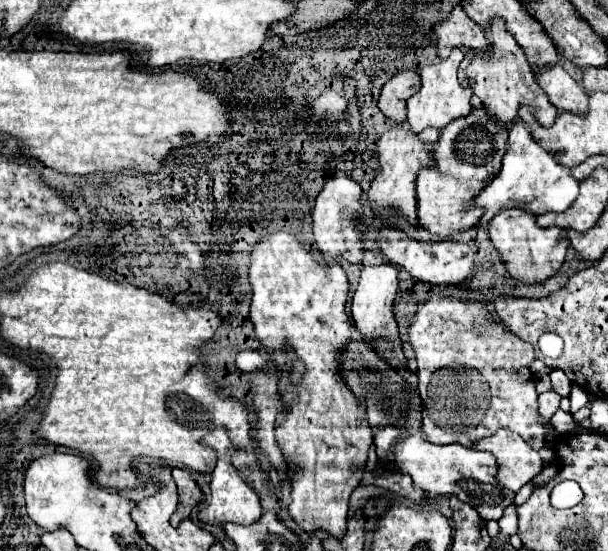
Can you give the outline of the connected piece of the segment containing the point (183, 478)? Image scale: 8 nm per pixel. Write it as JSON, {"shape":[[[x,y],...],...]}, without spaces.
{"shape":[[[174,467],[172,477],[174,477],[176,485],[178,485],[178,507],[176,507],[174,515],[170,517],[170,523],[178,525],[184,517],[188,517],[192,513],[194,505],[202,499],[202,491],[196,485],[196,481],[190,477],[190,473],[184,471],[184,469]]]}

